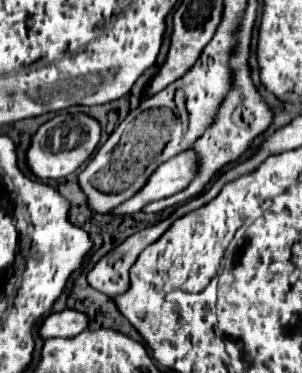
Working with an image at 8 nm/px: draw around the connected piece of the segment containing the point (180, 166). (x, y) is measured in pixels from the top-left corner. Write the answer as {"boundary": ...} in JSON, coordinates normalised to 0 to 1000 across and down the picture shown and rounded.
{"boundary":[[[616,402],[596,418],[576,418],[556,434],[530,440],[530,450],[517,450],[517,461],[490,477],[483,499],[450,525],[411,542],[404,552],[377,558],[364,574],[377,579],[450,574],[490,542],[556,531],[609,509],[636,488],[636,472],[649,472],[649,408]]]}

